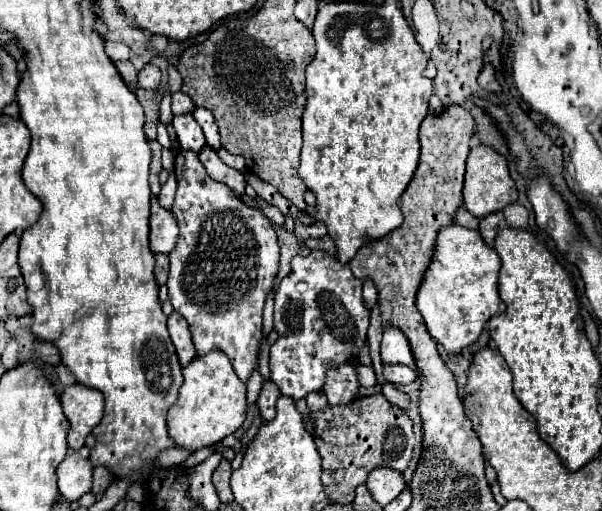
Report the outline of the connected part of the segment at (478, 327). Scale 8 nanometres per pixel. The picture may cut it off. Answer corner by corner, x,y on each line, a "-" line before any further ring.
457,223
441,227
415,305
425,319
429,335
443,345
447,353
459,353
475,343
485,323
505,309
497,291
499,269
501,259
497,251
485,245
479,231
465,229

